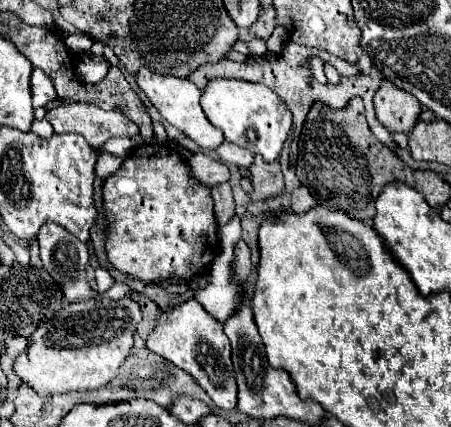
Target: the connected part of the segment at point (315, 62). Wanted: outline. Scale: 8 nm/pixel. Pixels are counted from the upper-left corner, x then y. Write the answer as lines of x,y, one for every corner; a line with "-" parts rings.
314,57
309,64
312,66
312,75
315,80
321,84
326,84
328,81
324,73
324,62
319,57

